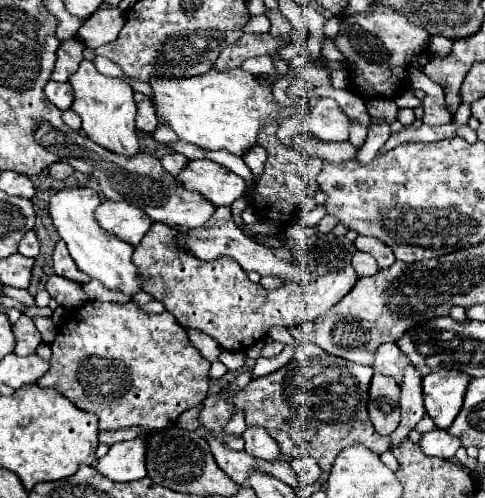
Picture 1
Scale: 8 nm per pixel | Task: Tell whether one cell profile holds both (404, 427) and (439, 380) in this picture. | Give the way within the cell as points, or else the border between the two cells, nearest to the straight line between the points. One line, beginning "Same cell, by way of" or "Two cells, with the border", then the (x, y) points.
Two cells, with the border (423, 376), (423, 400), (427, 414)

